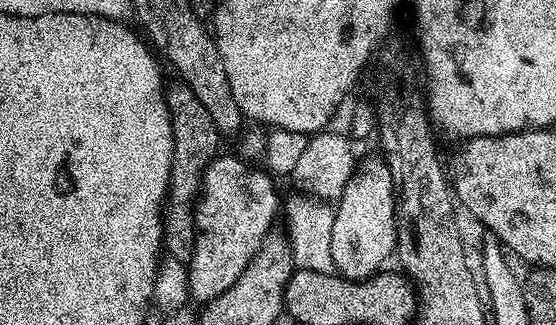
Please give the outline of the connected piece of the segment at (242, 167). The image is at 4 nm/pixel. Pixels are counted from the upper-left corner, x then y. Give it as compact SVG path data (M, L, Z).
M218 155L205 169L201 176L201 191L197 198L197 234L195 235L195 251L187 262L189 297L198 303L204 303L223 295L243 271L247 271L247 263L259 251L263 239L274 228L273 220L279 217L279 197L273 186L274 178L264 168L254 167L248 160L240 156L224 157Z

